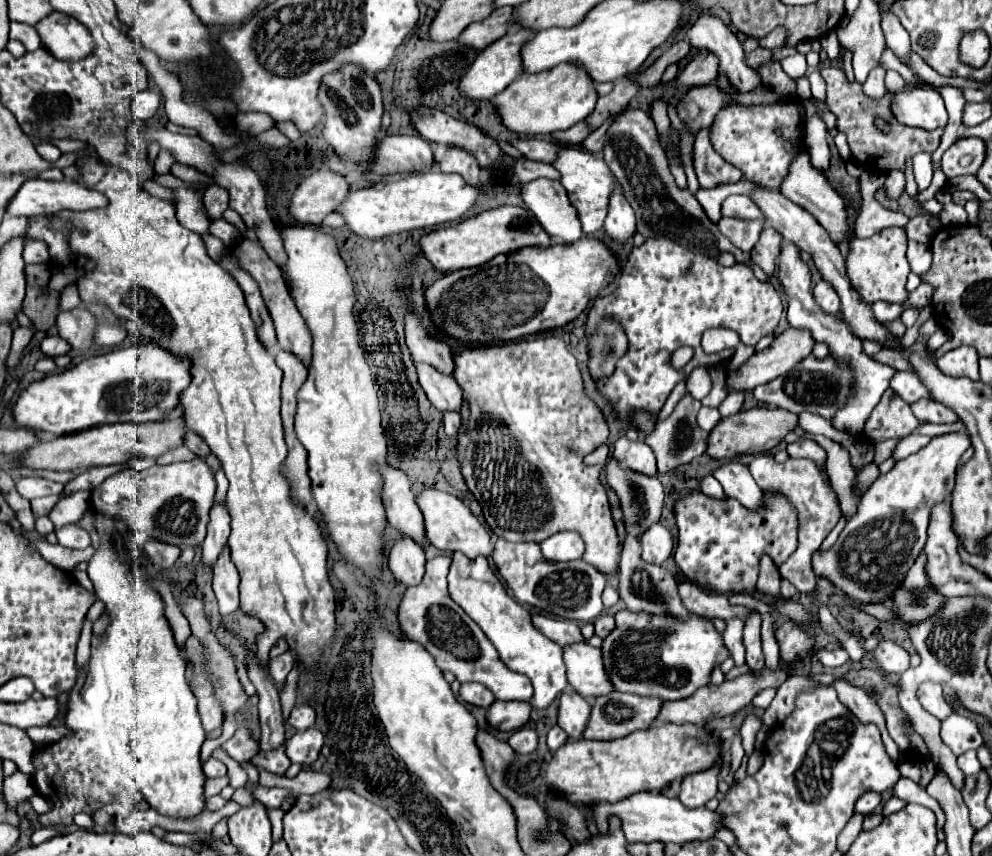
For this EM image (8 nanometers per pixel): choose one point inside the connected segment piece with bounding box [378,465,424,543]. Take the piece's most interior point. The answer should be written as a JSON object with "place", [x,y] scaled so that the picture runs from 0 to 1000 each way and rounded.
{"place":[405,598]}

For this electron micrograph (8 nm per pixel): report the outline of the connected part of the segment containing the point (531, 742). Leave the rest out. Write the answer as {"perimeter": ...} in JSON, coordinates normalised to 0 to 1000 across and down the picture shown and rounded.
{"perimeter":[[[522,852],[522,854],[518,854],[516,861],[512,863],[512,870],[514,870],[520,880],[524,880],[524,882],[536,880],[536,877],[540,875],[540,870],[542,870],[542,859],[540,859],[538,852]]]}

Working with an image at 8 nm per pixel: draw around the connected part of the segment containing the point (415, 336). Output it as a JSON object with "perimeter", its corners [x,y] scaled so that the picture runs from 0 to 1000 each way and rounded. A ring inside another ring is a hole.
{"perimeter":[[[415,363],[407,368],[407,389],[409,389],[409,403],[419,422],[433,424],[446,436],[456,438],[454,405],[444,396],[435,394],[433,387],[427,382],[427,377]]]}

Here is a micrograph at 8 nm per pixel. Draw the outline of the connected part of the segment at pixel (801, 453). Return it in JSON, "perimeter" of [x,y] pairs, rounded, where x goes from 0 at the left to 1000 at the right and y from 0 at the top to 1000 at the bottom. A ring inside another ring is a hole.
{"perimeter":[[[798,518],[792,522],[796,534],[815,534],[821,536],[825,543],[831,543],[833,527],[825,518]]]}

